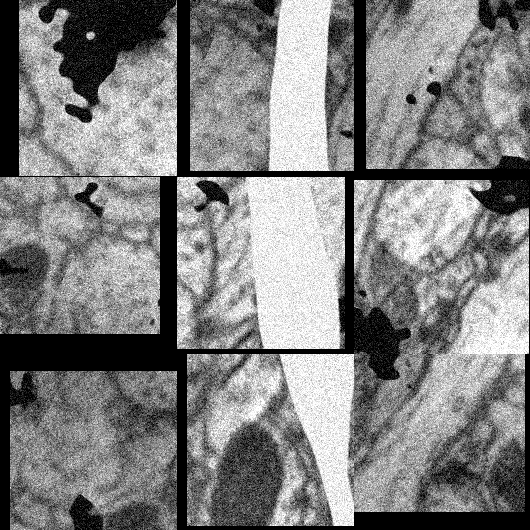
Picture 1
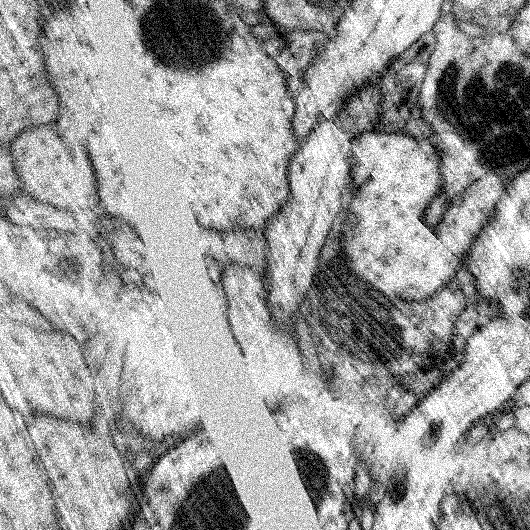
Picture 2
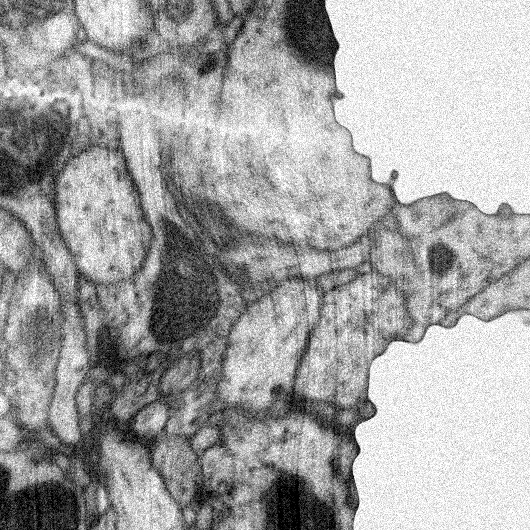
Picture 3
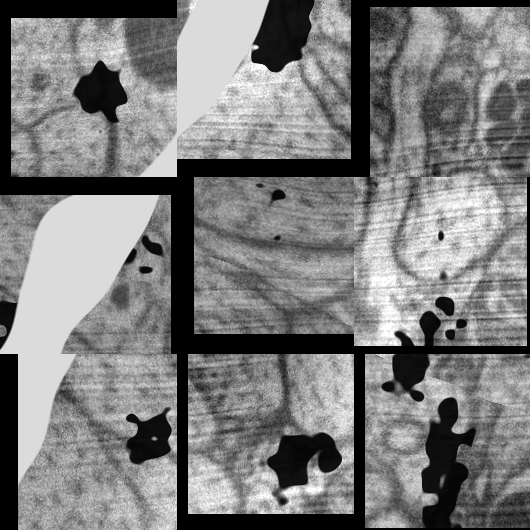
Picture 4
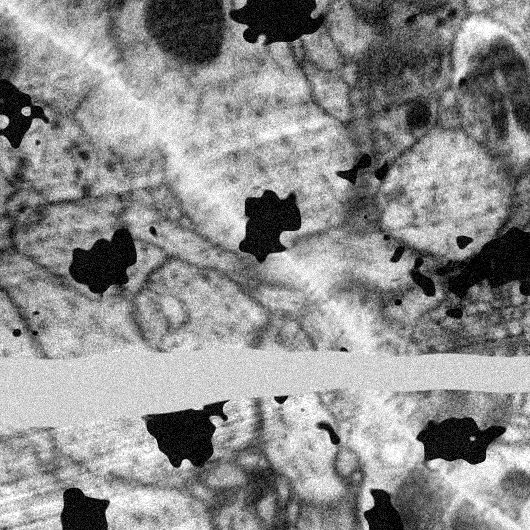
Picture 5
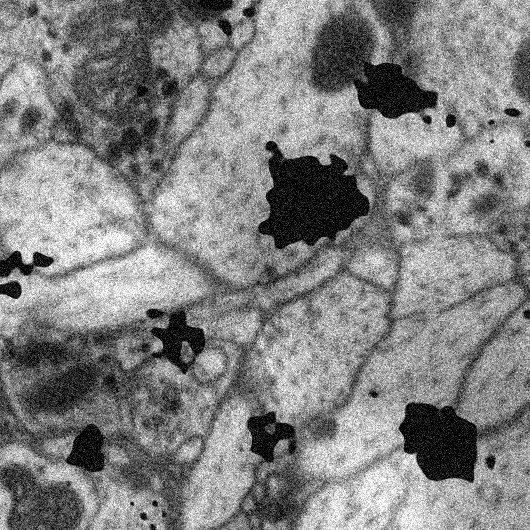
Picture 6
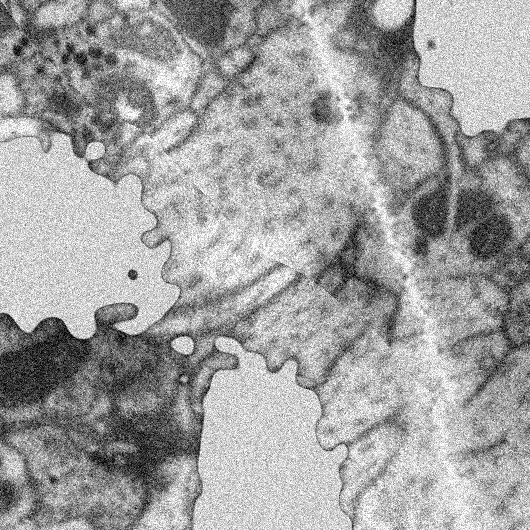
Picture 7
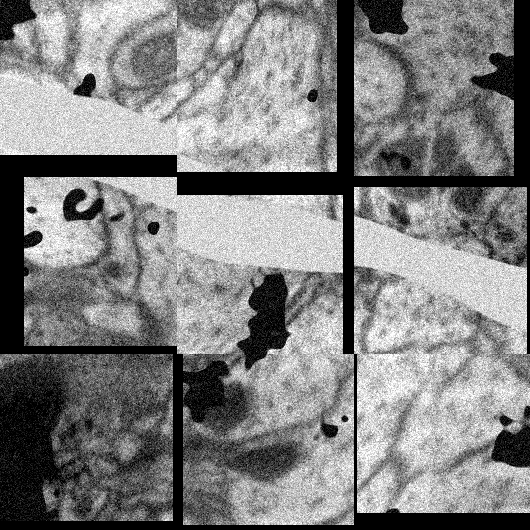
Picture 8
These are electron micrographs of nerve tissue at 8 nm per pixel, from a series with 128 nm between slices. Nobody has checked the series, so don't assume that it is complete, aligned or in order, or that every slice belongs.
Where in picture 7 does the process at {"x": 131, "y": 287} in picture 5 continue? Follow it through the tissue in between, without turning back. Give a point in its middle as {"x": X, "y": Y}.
{"x": 369, "y": 260}

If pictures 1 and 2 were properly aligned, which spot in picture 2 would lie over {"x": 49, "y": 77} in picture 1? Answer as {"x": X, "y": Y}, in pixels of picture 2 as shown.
{"x": 64, "y": 78}

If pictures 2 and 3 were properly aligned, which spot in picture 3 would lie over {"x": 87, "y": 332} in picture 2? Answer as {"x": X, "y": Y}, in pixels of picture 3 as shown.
{"x": 452, "y": 302}

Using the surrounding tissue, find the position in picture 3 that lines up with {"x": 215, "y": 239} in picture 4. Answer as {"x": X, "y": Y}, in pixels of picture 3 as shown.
{"x": 330, "y": 263}

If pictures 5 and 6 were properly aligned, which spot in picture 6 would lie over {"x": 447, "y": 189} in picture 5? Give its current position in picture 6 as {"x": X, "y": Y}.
{"x": 80, "y": 203}

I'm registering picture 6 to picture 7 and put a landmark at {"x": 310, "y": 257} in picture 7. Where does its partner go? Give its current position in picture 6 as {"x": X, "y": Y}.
{"x": 293, "y": 253}

